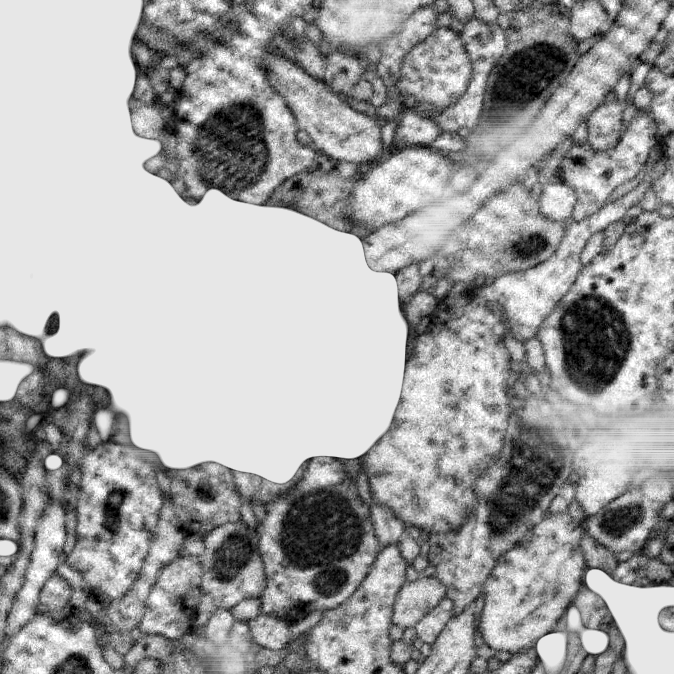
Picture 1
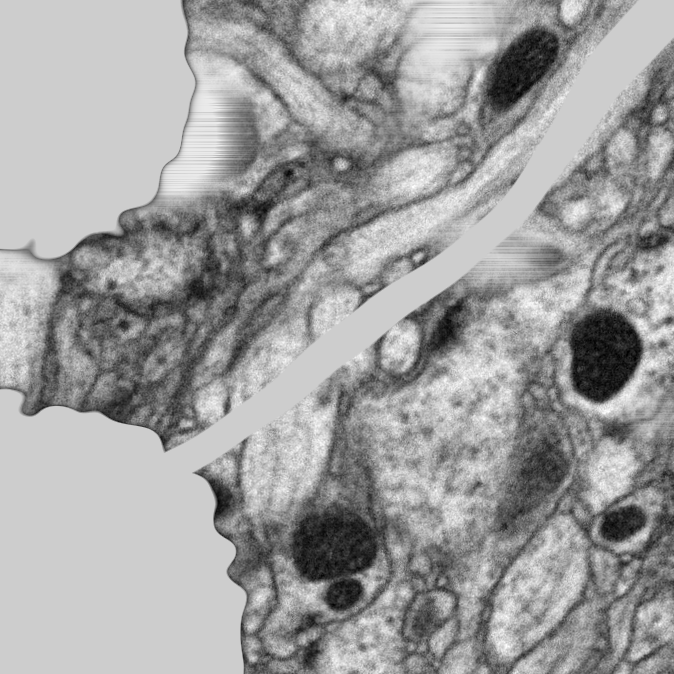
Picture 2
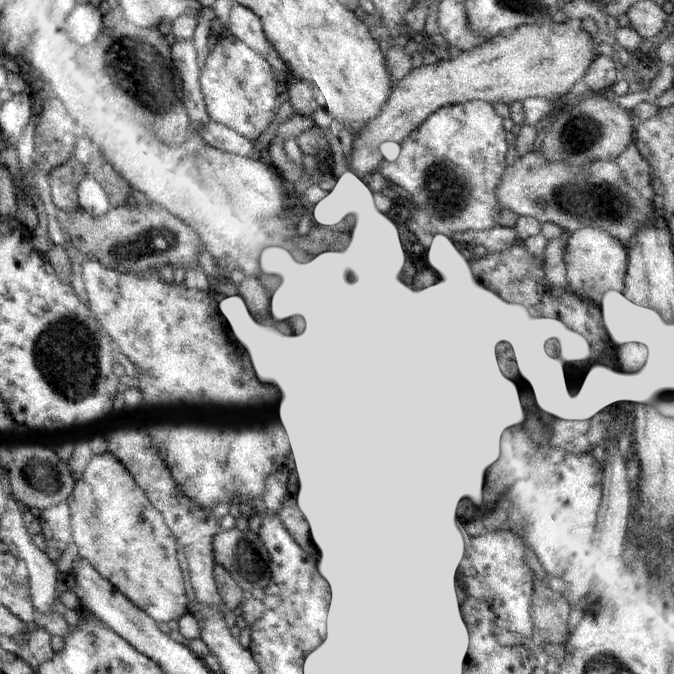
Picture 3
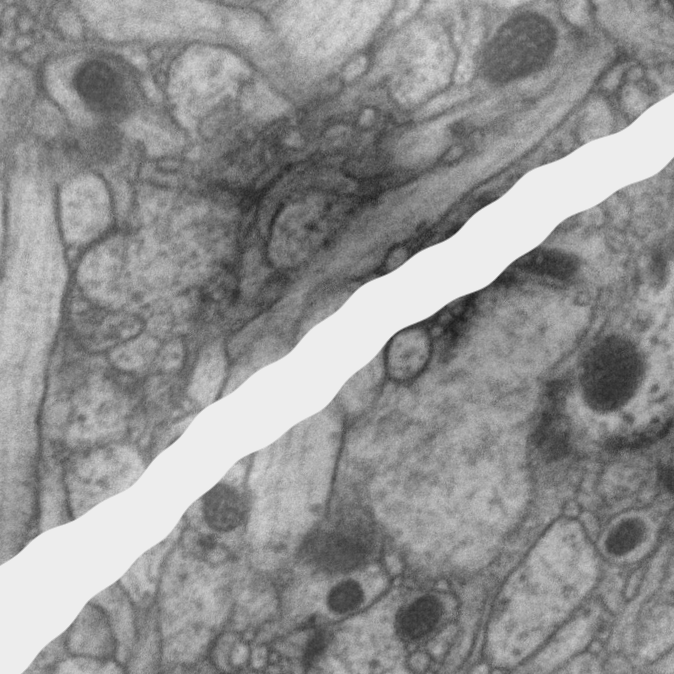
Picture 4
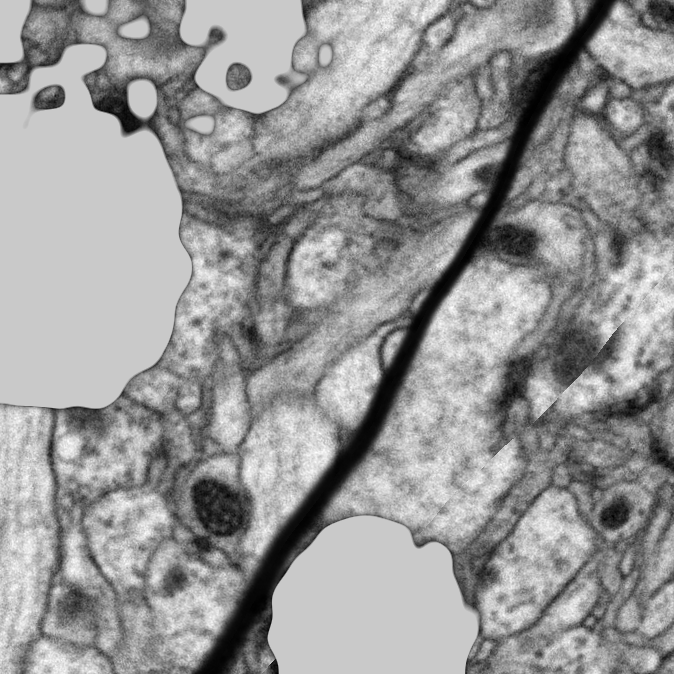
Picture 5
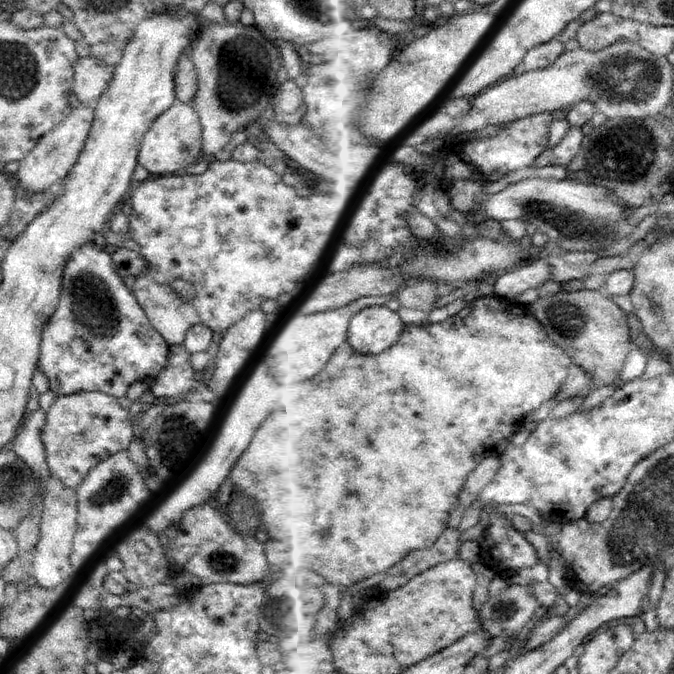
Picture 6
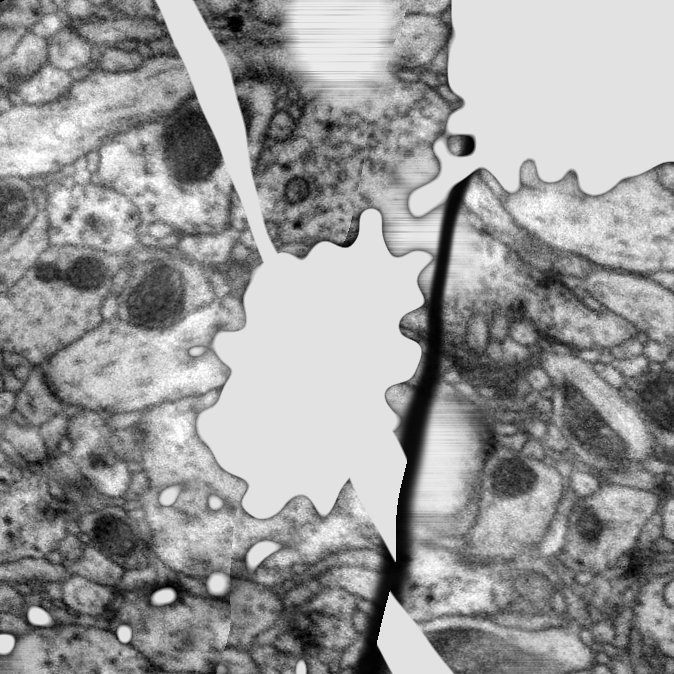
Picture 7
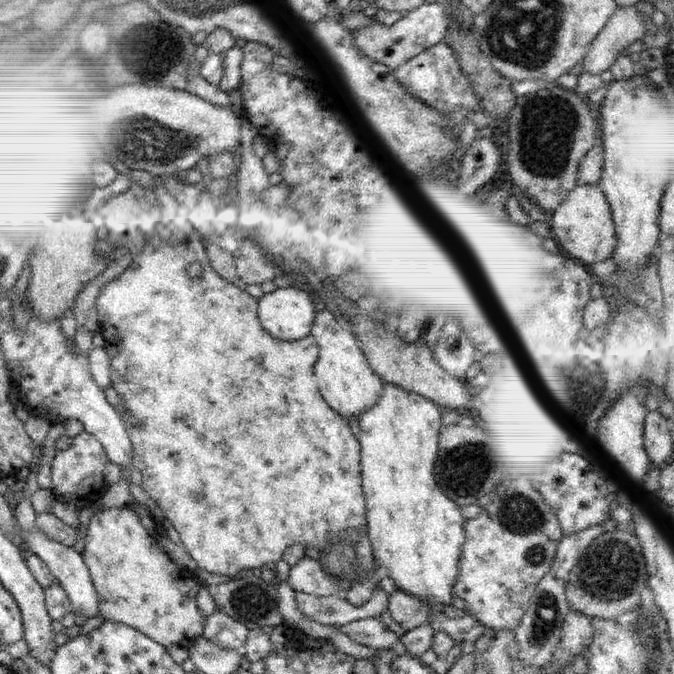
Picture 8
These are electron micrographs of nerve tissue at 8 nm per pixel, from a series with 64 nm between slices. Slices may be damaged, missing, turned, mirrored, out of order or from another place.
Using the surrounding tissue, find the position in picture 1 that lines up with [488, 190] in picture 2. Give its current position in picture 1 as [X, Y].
[496, 198]

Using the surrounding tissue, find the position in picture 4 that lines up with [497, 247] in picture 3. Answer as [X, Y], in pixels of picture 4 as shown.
[178, 191]

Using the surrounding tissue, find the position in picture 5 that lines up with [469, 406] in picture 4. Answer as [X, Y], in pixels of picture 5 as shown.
[421, 383]

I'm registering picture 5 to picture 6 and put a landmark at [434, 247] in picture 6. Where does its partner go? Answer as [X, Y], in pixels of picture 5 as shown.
[419, 249]

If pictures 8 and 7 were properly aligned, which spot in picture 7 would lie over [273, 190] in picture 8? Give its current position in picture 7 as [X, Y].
[502, 342]

